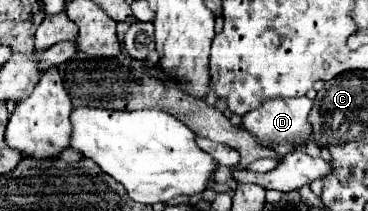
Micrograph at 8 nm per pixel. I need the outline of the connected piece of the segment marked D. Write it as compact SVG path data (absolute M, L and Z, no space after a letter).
M306 96L300 98L274 98L266 100L260 108L242 116L242 126L252 132L258 140L270 142L279 154L286 155L296 148L304 146L304 140L310 136L310 120L308 114L312 110L312 100Z

